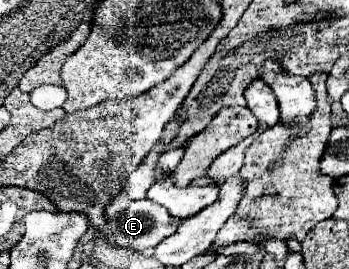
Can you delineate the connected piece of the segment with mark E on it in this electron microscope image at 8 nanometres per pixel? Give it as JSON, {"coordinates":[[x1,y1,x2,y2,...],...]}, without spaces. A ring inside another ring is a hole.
{"coordinates":[[125,189,109,199,105,205,105,219,109,221,109,229,113,229,113,239,119,247,129,247,139,253,157,247,165,237,173,235,173,231,181,225,181,221,173,219,165,207,149,201,149,199,131,199]]}

